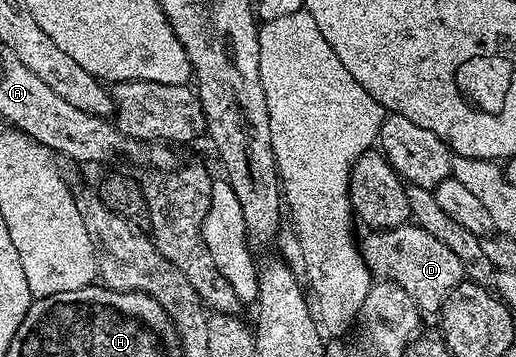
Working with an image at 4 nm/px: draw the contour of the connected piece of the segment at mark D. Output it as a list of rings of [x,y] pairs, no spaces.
[[[406,224],[390,230],[374,230],[366,235],[365,239],[360,239],[359,245],[370,274],[388,280],[407,292],[422,315],[436,315],[445,298],[466,277],[463,264],[451,248],[419,225]]]

